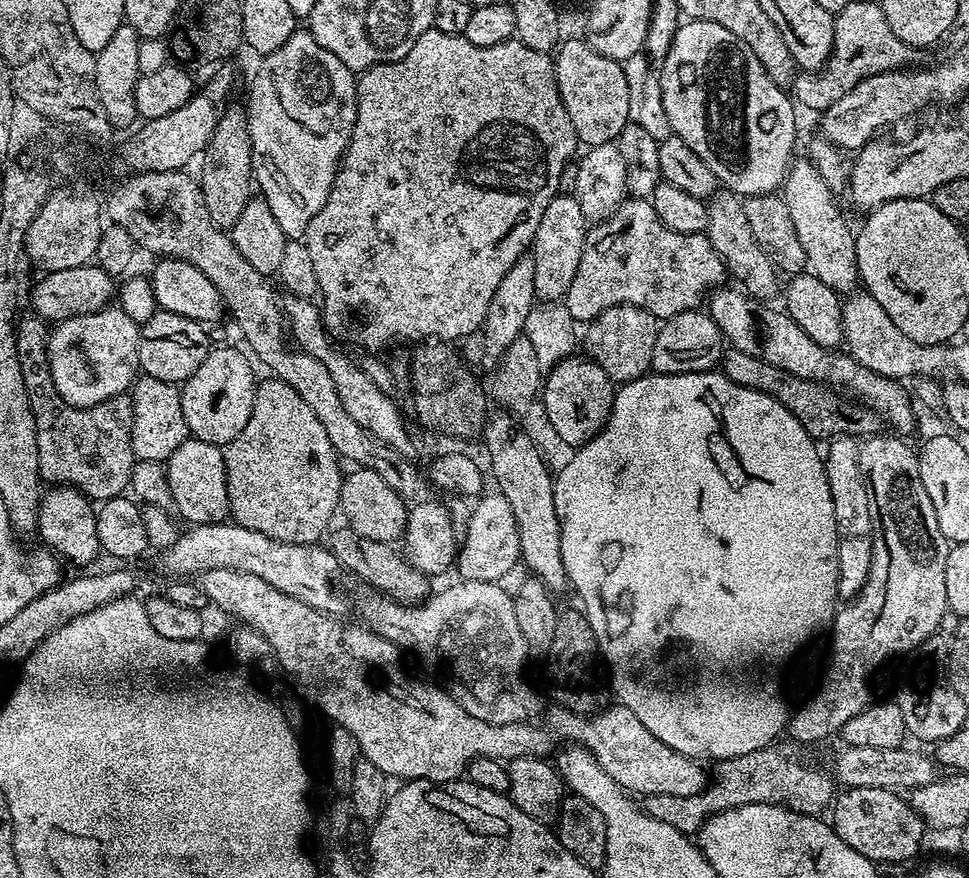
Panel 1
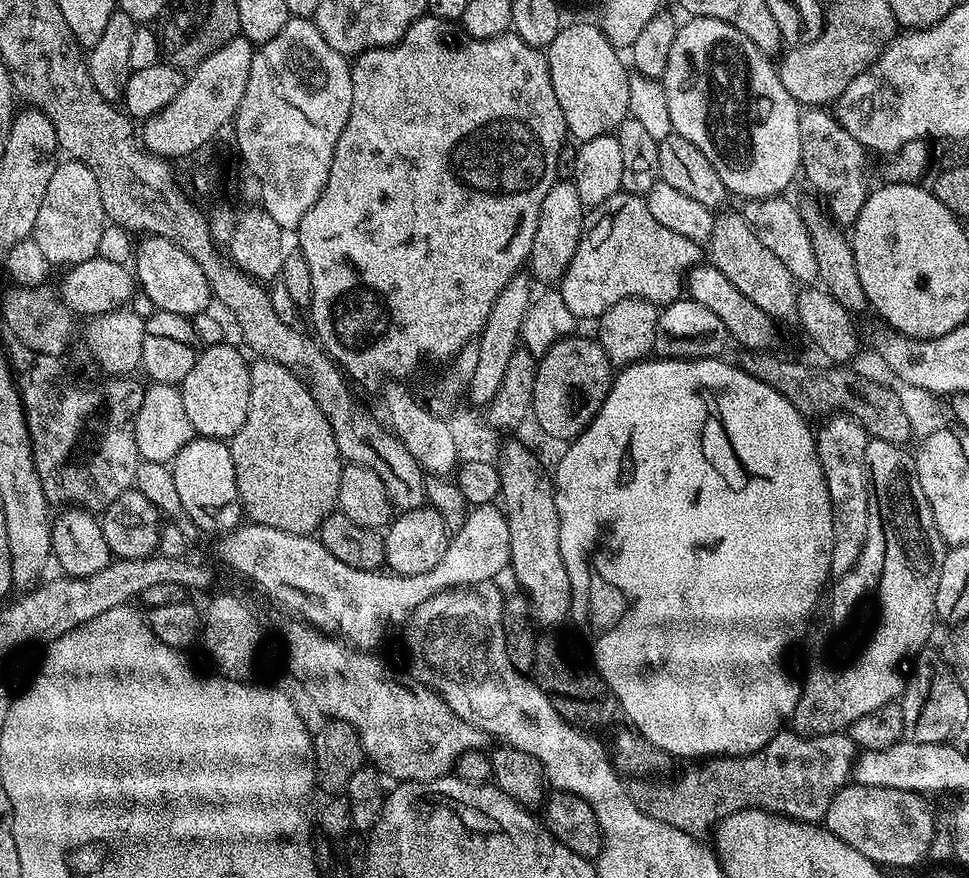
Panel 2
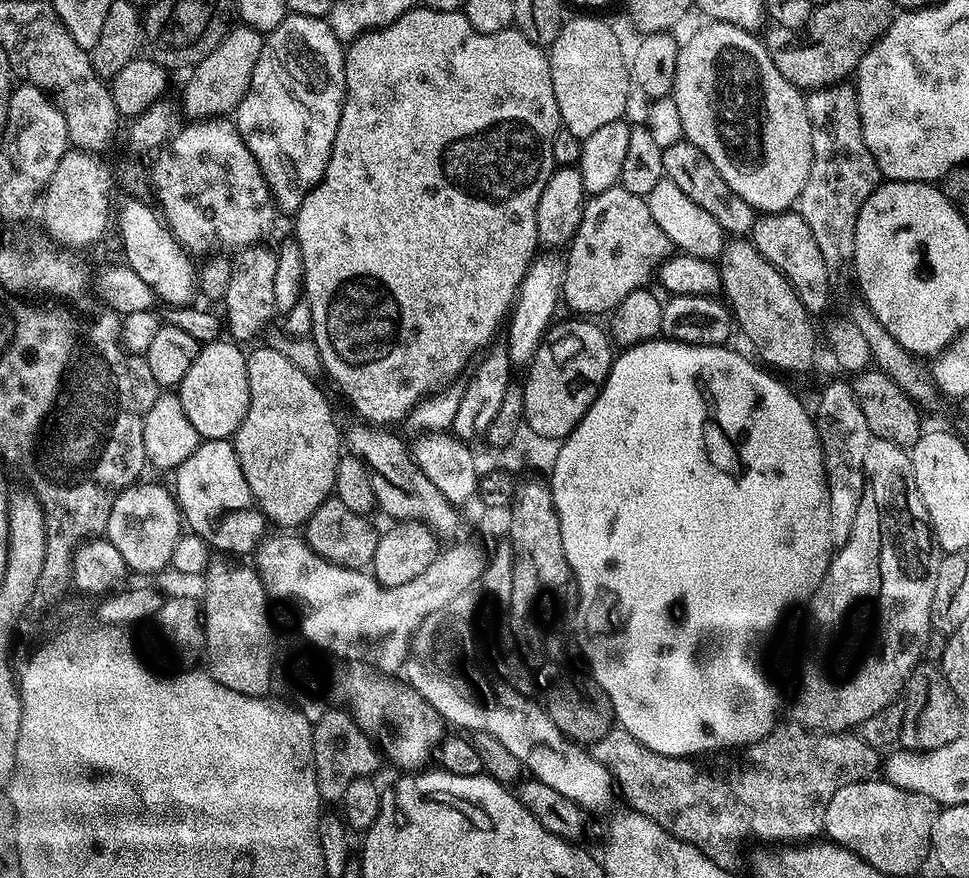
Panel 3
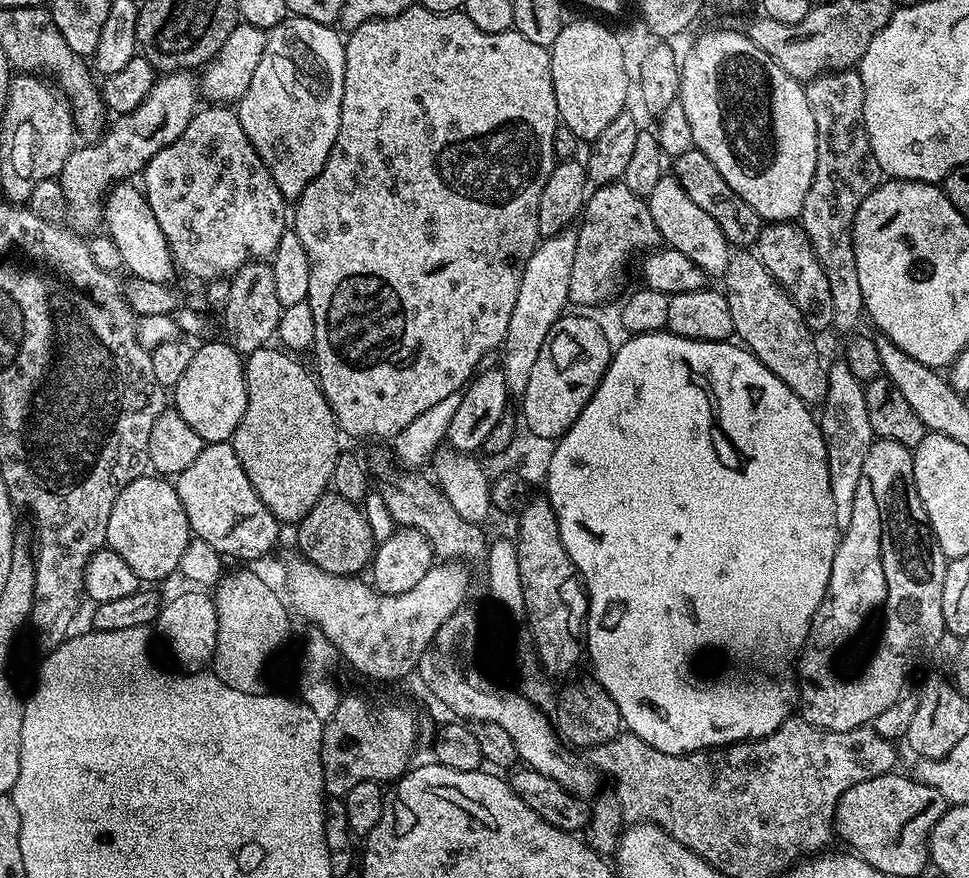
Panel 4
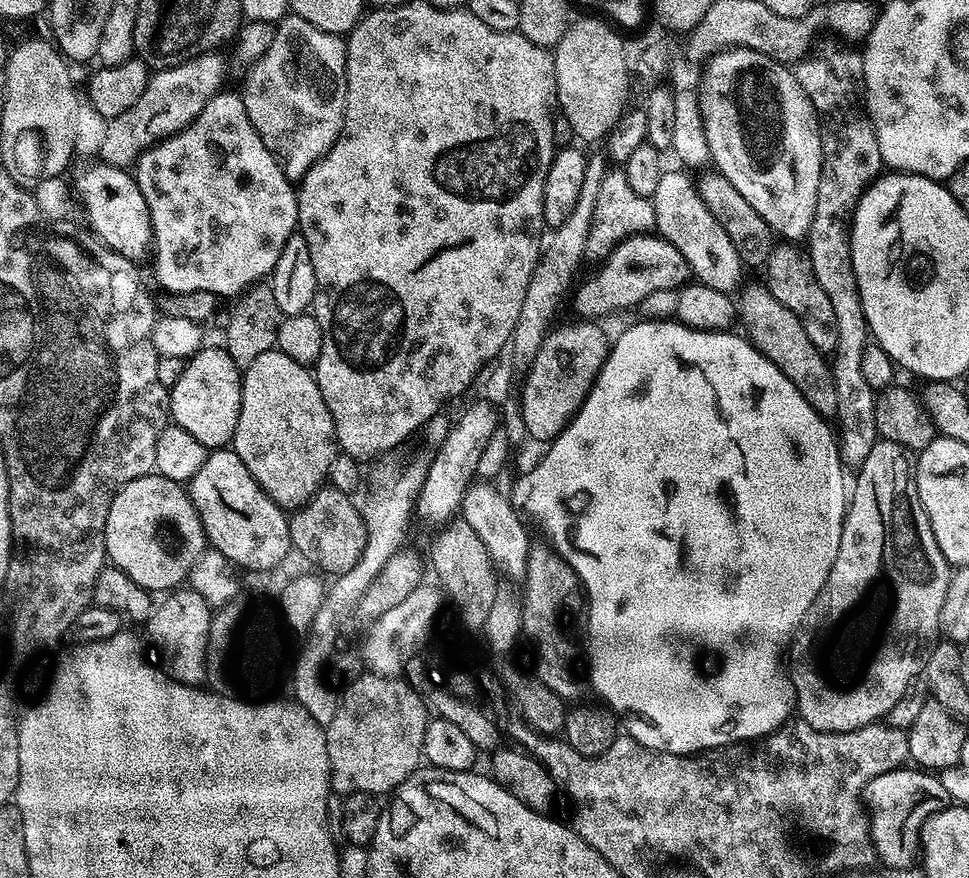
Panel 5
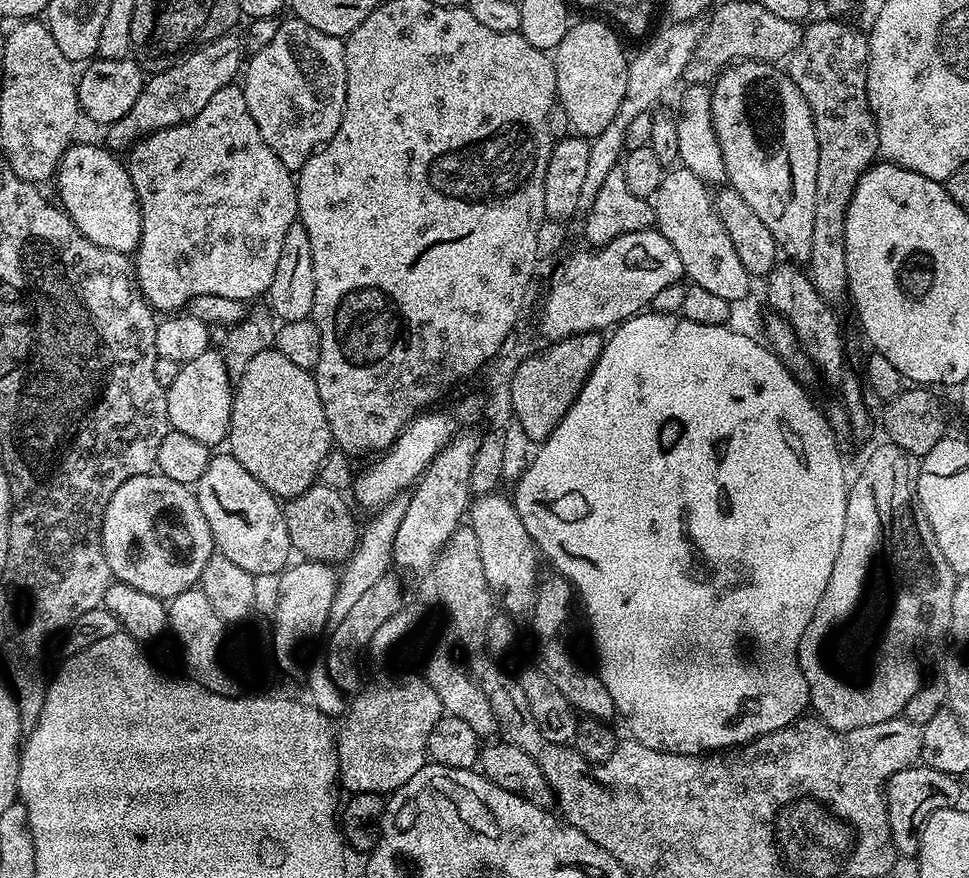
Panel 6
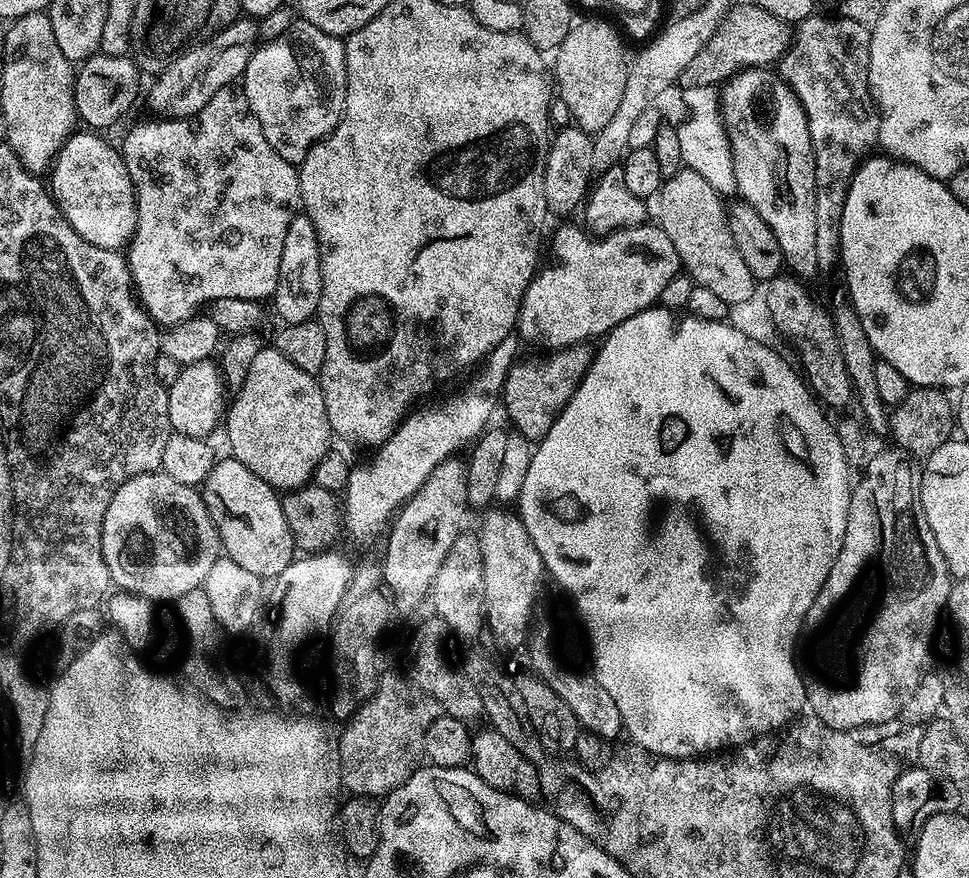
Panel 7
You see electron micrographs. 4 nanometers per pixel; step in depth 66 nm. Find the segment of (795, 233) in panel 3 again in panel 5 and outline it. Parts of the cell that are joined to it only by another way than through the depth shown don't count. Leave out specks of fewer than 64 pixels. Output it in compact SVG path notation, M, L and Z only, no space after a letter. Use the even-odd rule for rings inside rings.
M780 242L768 253L766 269L768 268L768 279L766 285L774 298L792 310L802 322L807 337L823 354L831 354L836 349L838 334L834 322L834 306L830 306L830 298L826 298L822 286L818 286L818 278L814 278L812 264L808 261L807 251L803 247L792 242Z

